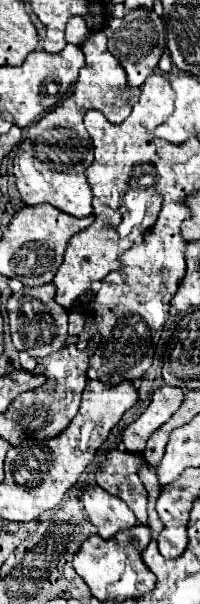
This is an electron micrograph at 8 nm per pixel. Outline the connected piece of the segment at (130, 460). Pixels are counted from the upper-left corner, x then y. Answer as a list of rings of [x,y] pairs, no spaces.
[[[112,449],[96,473],[96,483],[114,497],[120,497],[134,511],[140,523],[146,523],[148,505],[148,493],[138,477],[140,465],[144,463],[144,455]]]

